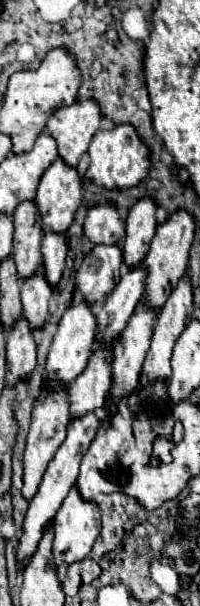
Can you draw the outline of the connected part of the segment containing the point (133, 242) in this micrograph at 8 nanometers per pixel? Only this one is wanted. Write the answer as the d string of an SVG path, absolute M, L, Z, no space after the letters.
M145 196L129 210L127 234L123 240L123 256L129 266L139 264L149 252L149 244L157 226L155 208L155 200Z

